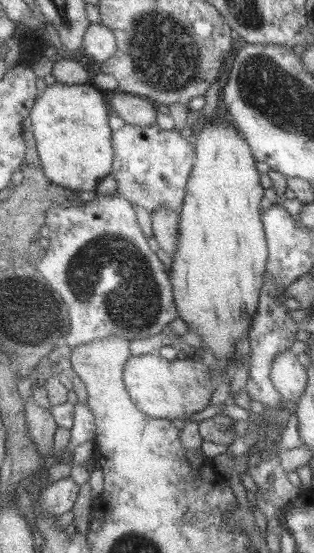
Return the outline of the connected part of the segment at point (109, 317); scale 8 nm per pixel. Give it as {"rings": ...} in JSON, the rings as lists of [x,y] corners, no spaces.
{"rings":[[[116,190],[110,195],[95,192],[91,201],[77,206],[50,206],[45,213],[45,225],[48,228],[47,248],[34,270],[69,312],[70,329],[60,339],[63,352],[112,336],[128,341],[152,337],[177,318],[164,265],[156,258],[156,252],[146,244],[134,206]]]}

